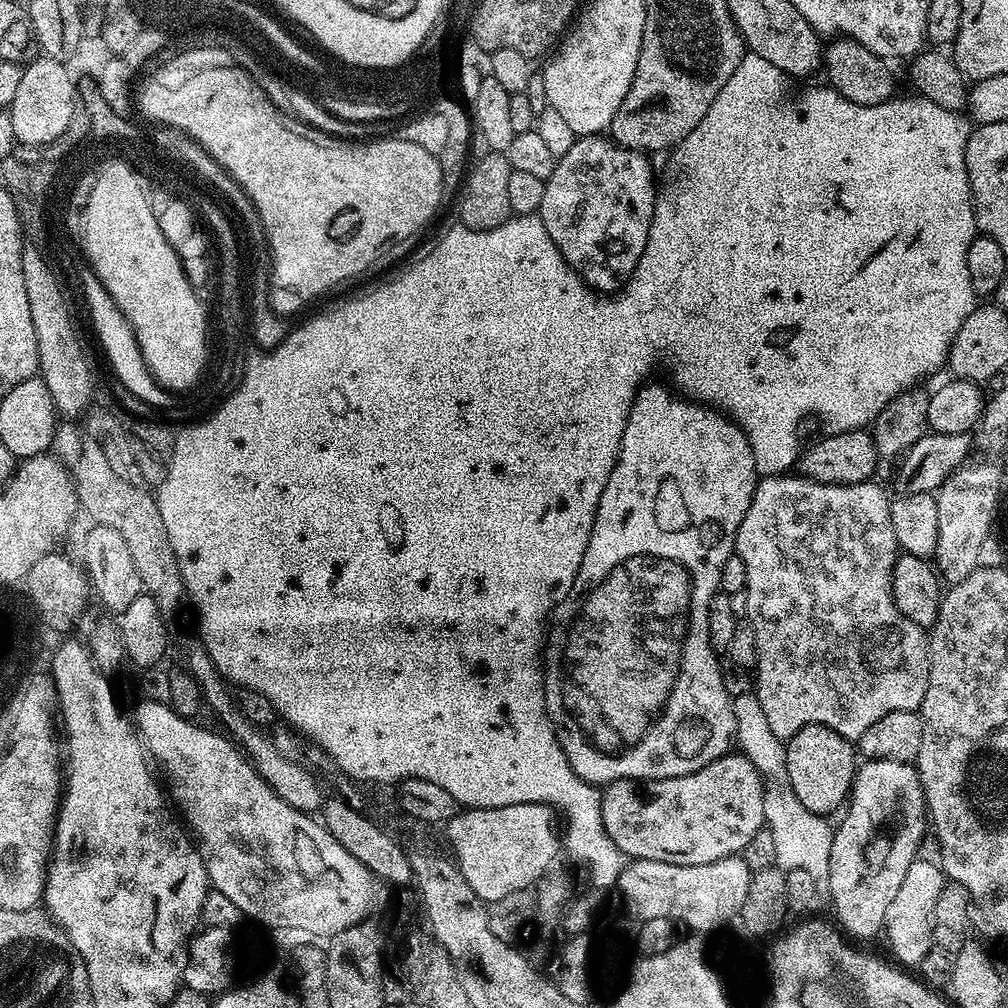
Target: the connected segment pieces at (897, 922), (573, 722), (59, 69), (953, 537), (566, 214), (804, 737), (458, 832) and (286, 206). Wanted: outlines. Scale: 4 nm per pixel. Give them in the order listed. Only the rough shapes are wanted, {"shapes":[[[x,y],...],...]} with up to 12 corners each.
{"shapes":[[[935,859],[906,870],[882,932],[901,965],[933,951],[945,883]],[[665,384],[632,400],[546,632],[587,784],[729,755],[708,611],[758,473]],[[59,61],[21,71],[7,109],[16,140],[52,144],[76,112]],[[965,463],[934,493],[934,567],[975,570],[997,519],[1000,468]],[[582,136],[538,215],[597,294],[646,250],[658,185],[645,153]],[[826,726],[786,741],[790,785],[818,816],[847,801],[853,741]],[[546,804],[460,810],[456,869],[488,906],[562,848]],[[229,72],[145,91],[243,188],[271,309],[364,272],[440,204],[399,138],[316,148]]]}

